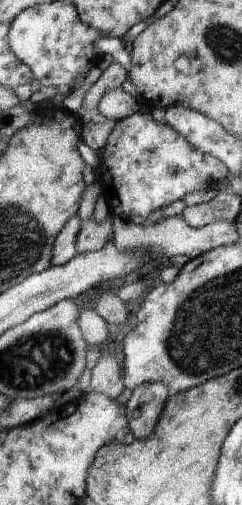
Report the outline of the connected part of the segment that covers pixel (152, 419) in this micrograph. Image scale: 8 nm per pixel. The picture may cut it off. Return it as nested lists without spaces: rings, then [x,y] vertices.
[[[146,383],[132,391],[125,409],[134,440],[151,437],[169,397],[167,386],[160,383]]]

